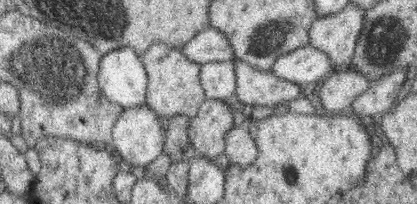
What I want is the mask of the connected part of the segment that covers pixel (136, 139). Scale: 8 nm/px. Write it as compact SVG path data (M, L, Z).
M146 104L140 107L123 109L120 120L113 126L108 143L111 150L117 150L125 164L144 166L157 164L158 158L163 156L166 144L166 121Z

